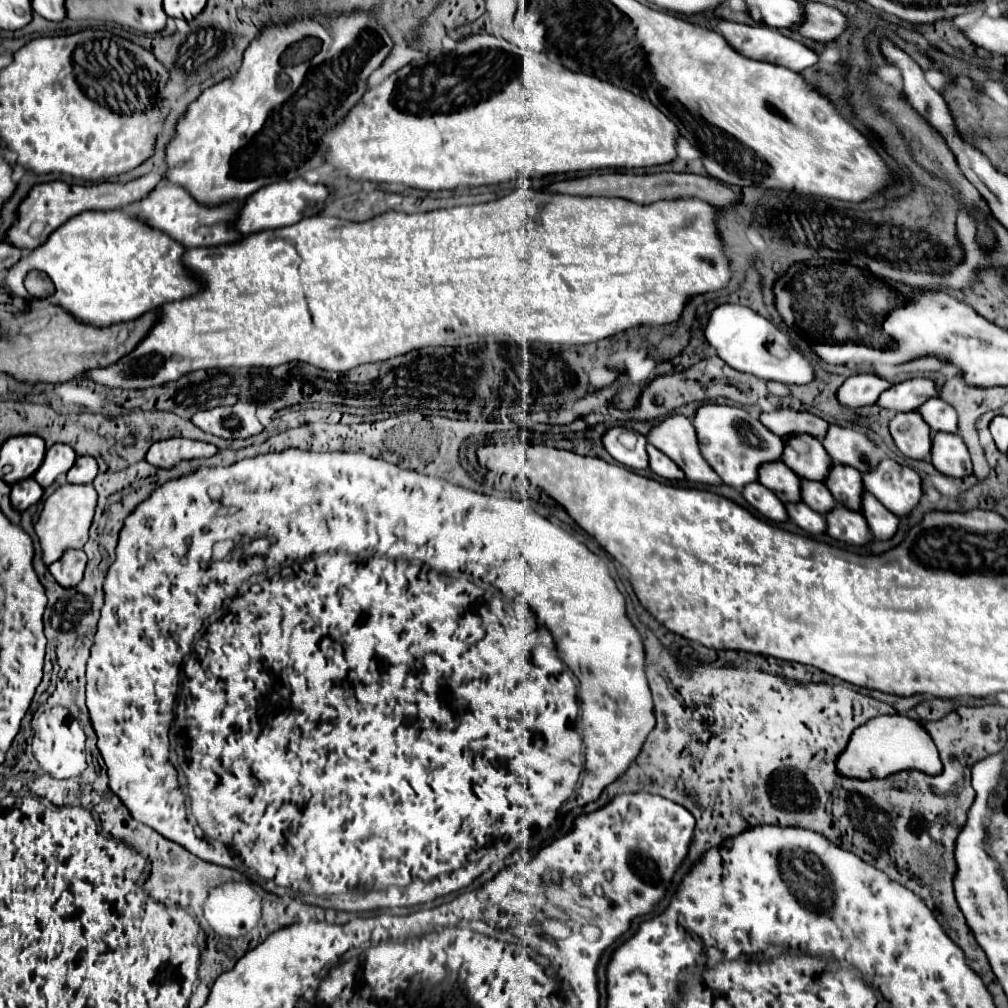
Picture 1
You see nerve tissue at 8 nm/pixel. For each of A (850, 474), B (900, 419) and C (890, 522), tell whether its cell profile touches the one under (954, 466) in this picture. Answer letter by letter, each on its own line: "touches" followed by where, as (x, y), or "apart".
A: apart
B: touches (931, 444)
C: apart

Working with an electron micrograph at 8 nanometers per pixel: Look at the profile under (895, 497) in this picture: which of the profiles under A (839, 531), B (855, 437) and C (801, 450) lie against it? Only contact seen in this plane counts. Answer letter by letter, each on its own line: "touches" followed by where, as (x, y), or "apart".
A: apart
B: touches (873, 468)
C: apart

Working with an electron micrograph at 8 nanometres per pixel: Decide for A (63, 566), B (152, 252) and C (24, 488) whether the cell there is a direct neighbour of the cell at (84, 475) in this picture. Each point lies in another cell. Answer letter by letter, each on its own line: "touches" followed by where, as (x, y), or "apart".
A: apart
B: apart
C: apart

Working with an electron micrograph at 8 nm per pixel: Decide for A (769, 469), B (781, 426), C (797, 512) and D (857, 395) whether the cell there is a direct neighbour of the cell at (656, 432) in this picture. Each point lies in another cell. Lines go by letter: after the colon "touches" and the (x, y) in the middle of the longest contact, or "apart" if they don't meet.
A: apart
B: apart
C: apart
D: apart

